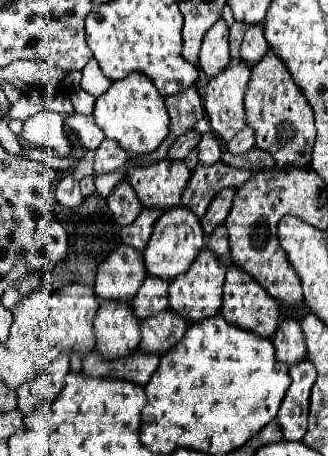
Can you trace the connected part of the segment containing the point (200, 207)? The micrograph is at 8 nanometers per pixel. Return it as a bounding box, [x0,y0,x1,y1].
[181,161,255,217]

